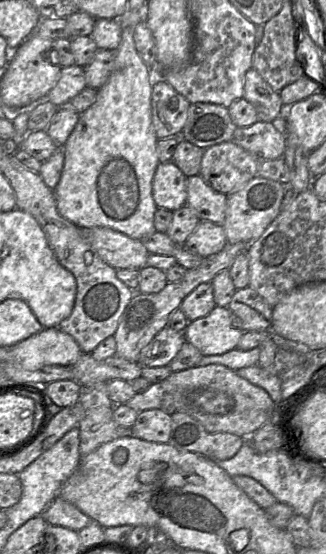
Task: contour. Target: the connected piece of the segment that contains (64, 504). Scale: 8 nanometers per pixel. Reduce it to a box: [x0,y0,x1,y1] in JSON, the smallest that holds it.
[42,496,92,531]

